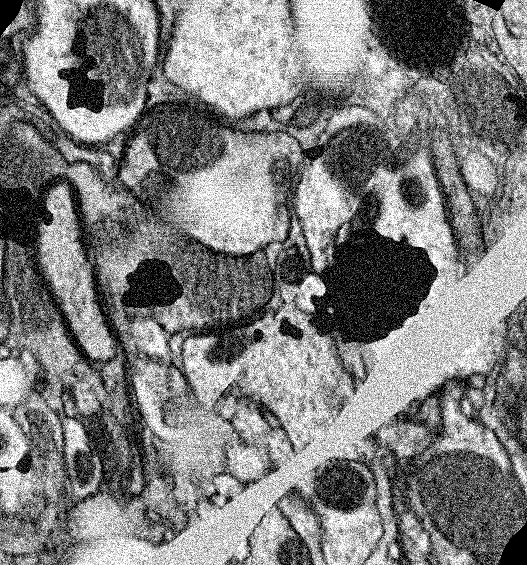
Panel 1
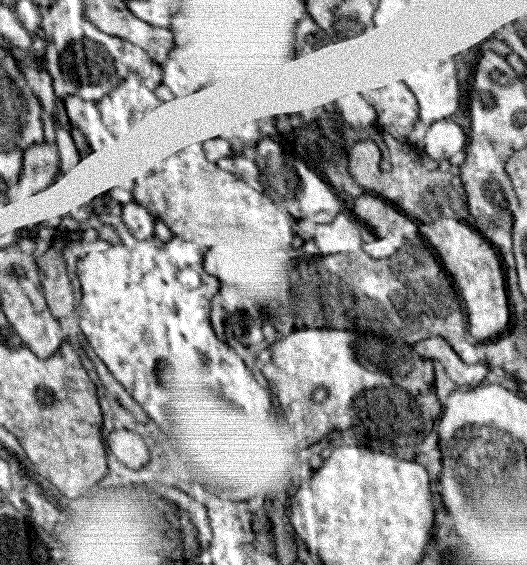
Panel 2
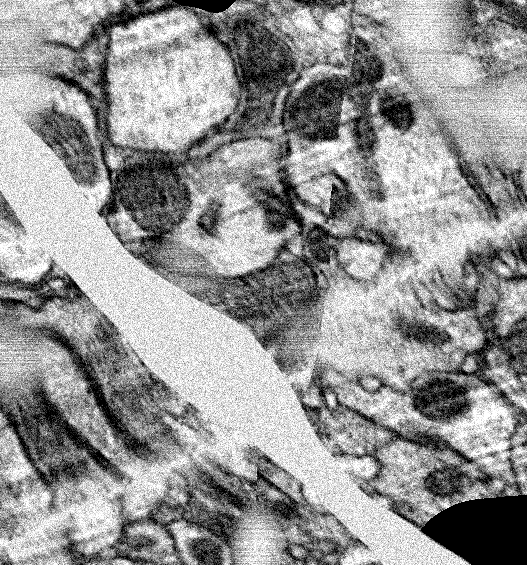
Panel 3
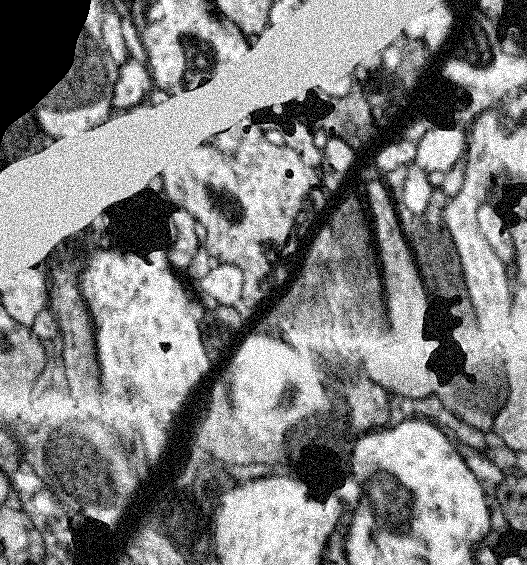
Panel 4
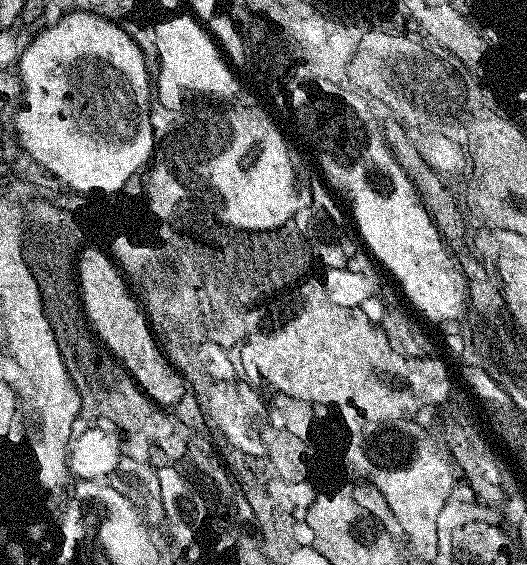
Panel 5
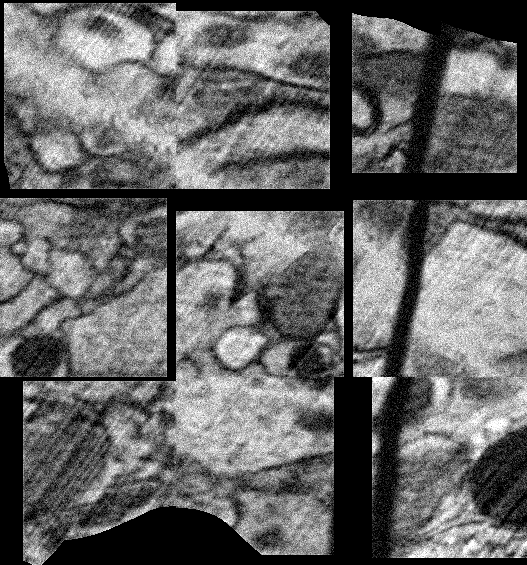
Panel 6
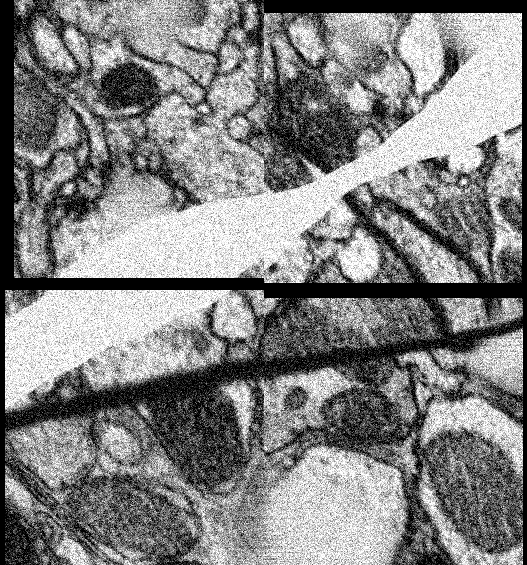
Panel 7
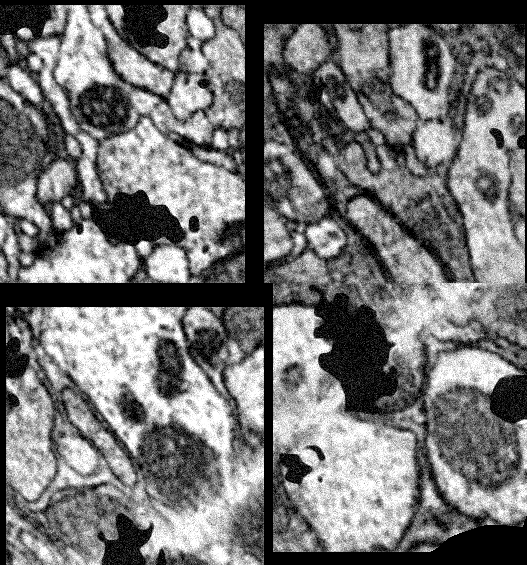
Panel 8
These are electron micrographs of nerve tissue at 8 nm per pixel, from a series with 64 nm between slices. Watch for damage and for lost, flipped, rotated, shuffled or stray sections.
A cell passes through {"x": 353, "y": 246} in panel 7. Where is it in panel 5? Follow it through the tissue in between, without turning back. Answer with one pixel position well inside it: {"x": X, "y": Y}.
{"x": 214, "y": 358}

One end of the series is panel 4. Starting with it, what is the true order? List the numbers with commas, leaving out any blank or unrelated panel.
4, 3, 5, 1, 8, 6, 2, 7

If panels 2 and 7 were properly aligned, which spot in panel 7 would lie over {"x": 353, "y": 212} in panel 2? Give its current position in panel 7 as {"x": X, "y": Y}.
{"x": 367, "y": 223}

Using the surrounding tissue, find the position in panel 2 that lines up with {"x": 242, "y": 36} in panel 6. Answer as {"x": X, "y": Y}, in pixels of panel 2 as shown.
{"x": 497, "y": 202}

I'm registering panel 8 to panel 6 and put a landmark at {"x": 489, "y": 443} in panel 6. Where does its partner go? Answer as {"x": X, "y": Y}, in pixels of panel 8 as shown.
{"x": 200, "y": 555}

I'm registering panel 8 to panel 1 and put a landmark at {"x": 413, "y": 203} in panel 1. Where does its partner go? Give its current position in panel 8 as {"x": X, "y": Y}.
{"x": 125, "y": 403}

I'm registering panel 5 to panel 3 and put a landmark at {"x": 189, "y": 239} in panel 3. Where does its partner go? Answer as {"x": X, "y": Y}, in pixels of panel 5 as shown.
{"x": 223, "y": 177}

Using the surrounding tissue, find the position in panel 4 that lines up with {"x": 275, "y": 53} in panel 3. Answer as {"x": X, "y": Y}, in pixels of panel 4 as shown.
{"x": 174, "y": 524}

